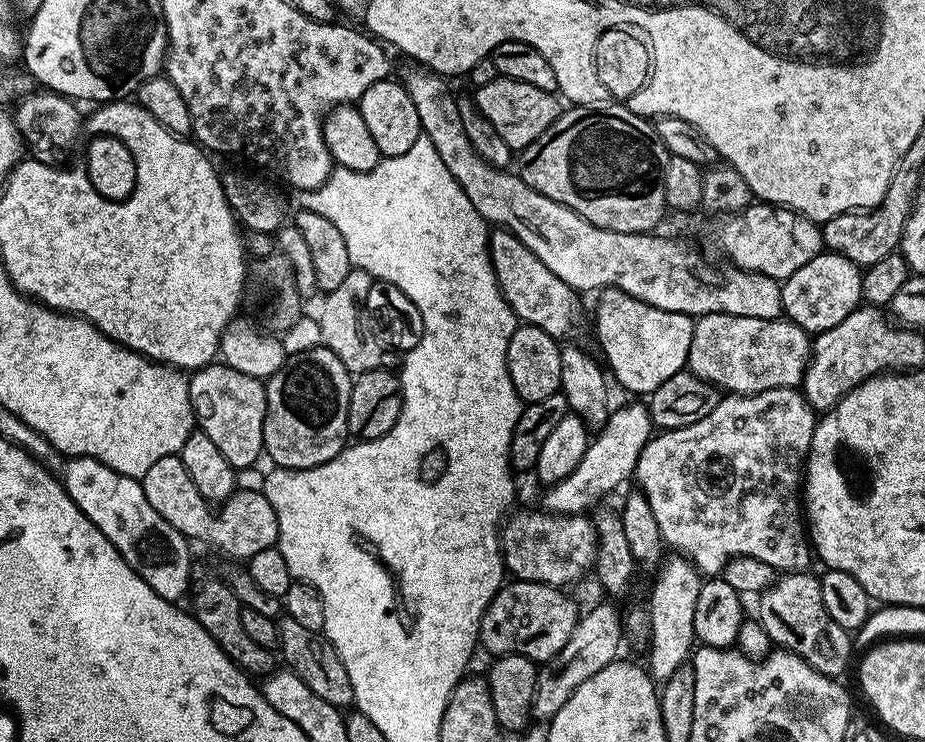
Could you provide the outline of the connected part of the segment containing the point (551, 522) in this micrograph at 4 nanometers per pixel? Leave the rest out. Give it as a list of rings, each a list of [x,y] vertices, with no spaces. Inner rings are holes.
[[[547,510],[516,512],[503,521],[499,533],[504,567],[517,580],[568,586],[596,566],[596,526],[587,515],[558,516]]]

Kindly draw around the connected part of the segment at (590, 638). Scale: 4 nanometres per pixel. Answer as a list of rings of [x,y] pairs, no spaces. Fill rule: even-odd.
[[[596,604],[588,613],[581,615],[574,626],[574,634],[570,634],[570,642],[554,654],[554,658],[543,661],[536,673],[536,689],[532,703],[532,715],[537,721],[550,722],[570,702],[570,694],[586,682],[586,678],[594,678],[598,670],[610,666],[612,661],[621,655],[620,639],[625,639],[626,629],[619,612],[612,604]]]

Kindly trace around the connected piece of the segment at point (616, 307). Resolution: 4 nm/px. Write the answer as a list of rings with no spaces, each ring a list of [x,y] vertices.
[[[617,288],[601,291],[599,296],[600,301],[596,304],[596,340],[608,359],[607,371],[612,376],[616,375],[617,382],[626,391],[650,394],[658,390],[666,378],[674,378],[674,374],[685,371],[692,341],[693,317],[670,310],[658,310],[658,306],[650,306],[630,294],[619,292]]]

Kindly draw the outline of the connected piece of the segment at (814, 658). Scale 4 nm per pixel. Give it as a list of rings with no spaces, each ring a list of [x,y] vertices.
[[[805,570],[777,575],[776,581],[765,592],[759,593],[758,619],[777,649],[792,652],[822,674],[840,678],[852,660],[853,637],[842,626],[838,626],[830,614],[826,614],[820,576],[811,576],[810,573]]]

